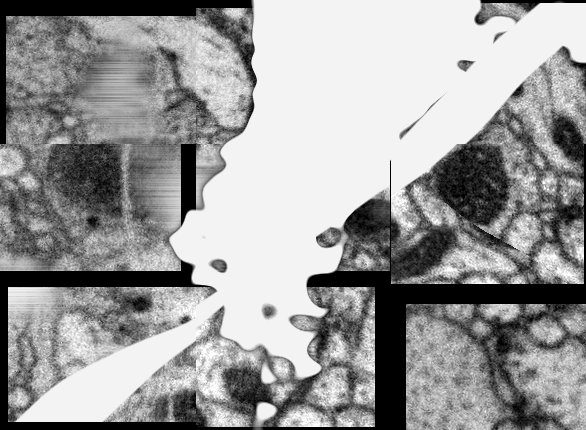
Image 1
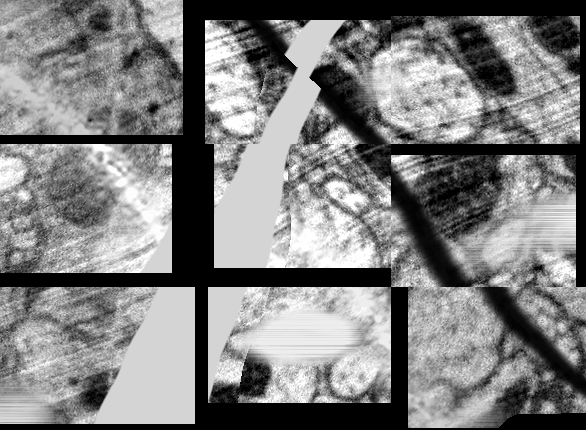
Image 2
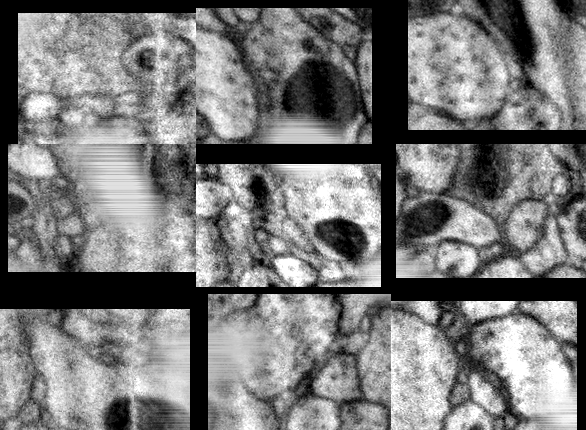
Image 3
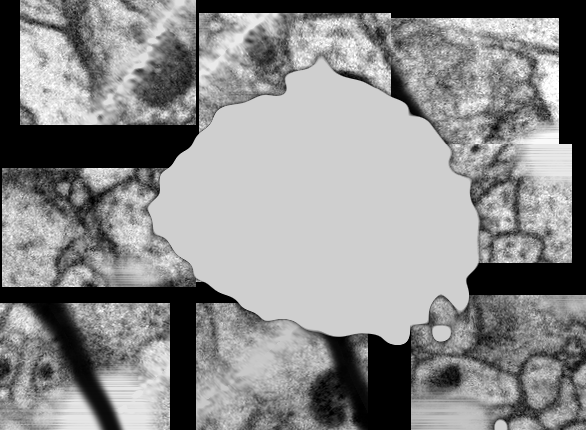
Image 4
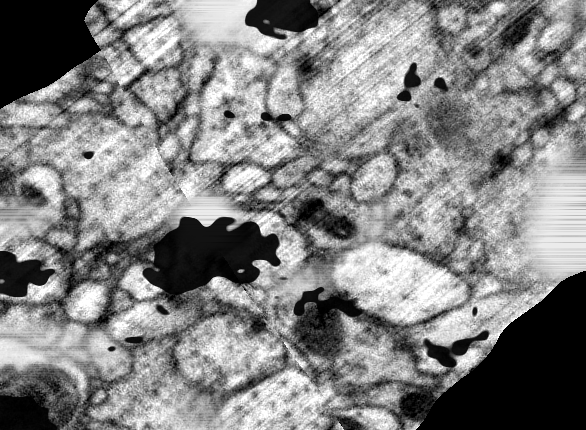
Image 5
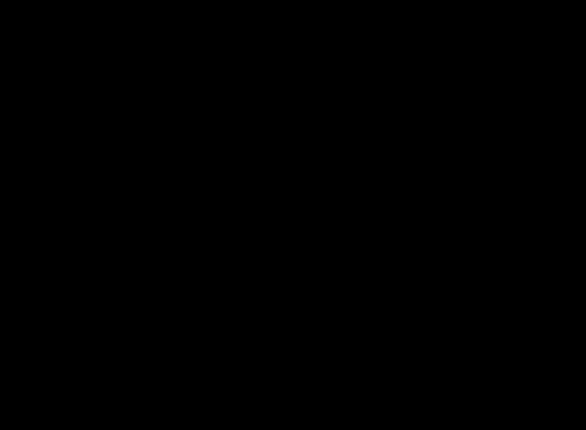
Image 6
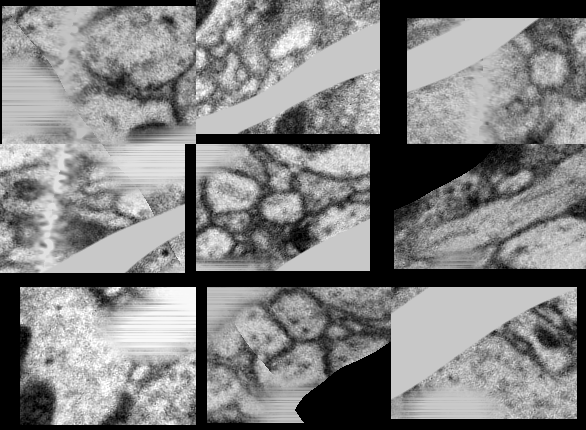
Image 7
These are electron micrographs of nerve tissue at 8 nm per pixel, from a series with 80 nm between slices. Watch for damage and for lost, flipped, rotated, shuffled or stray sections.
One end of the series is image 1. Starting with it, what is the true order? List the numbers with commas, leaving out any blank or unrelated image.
1, 2, 3, 4, 5, 7

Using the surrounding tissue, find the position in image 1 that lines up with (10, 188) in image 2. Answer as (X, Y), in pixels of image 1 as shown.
(19, 173)

